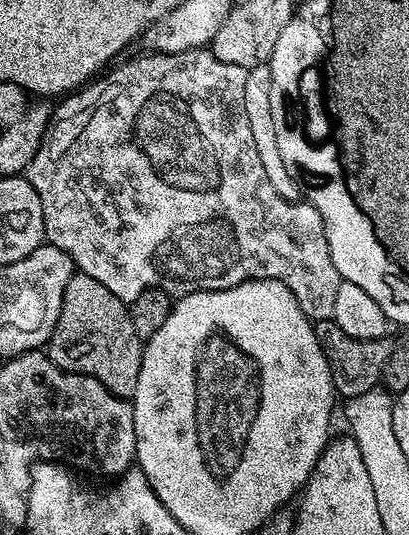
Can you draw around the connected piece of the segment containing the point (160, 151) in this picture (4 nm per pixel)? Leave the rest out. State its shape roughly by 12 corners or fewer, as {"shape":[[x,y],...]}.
{"shape":[[142,53],[24,177],[45,242],[127,305],[343,280],[272,189],[247,68]]}

